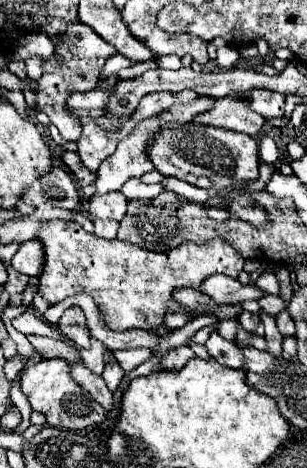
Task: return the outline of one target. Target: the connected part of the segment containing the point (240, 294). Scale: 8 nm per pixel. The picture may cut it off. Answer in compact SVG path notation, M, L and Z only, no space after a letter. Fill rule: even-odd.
M224 274L208 276L198 290L210 296L216 304L240 304L242 300L258 300L264 294L256 284L244 286L236 278Z

